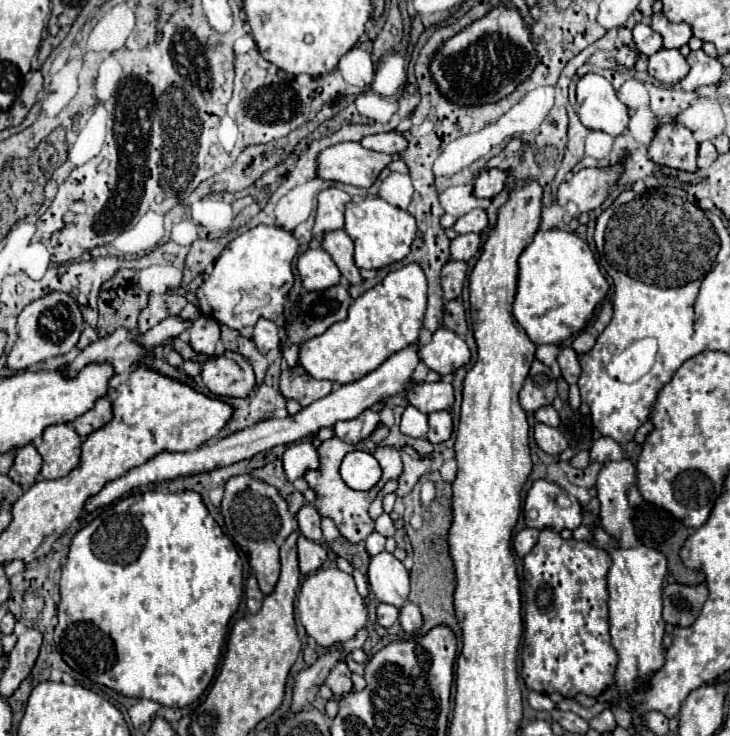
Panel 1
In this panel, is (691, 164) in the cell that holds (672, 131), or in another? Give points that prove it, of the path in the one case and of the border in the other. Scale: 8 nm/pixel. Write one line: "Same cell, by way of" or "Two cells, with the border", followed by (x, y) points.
Same cell, by way of (684, 149), (691, 151)

